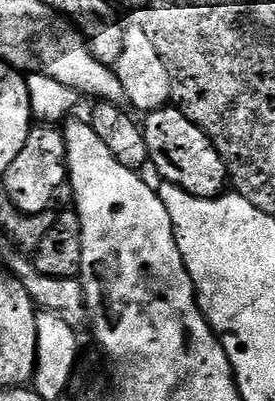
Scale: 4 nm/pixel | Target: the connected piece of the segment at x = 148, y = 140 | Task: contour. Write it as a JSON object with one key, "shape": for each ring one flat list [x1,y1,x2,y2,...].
{"shape":[[174,105,154,110,142,119,145,144,149,148,149,162,163,182,172,182,177,188,198,198,217,198,228,189,227,166,221,160,211,137,193,120,189,120]]}

